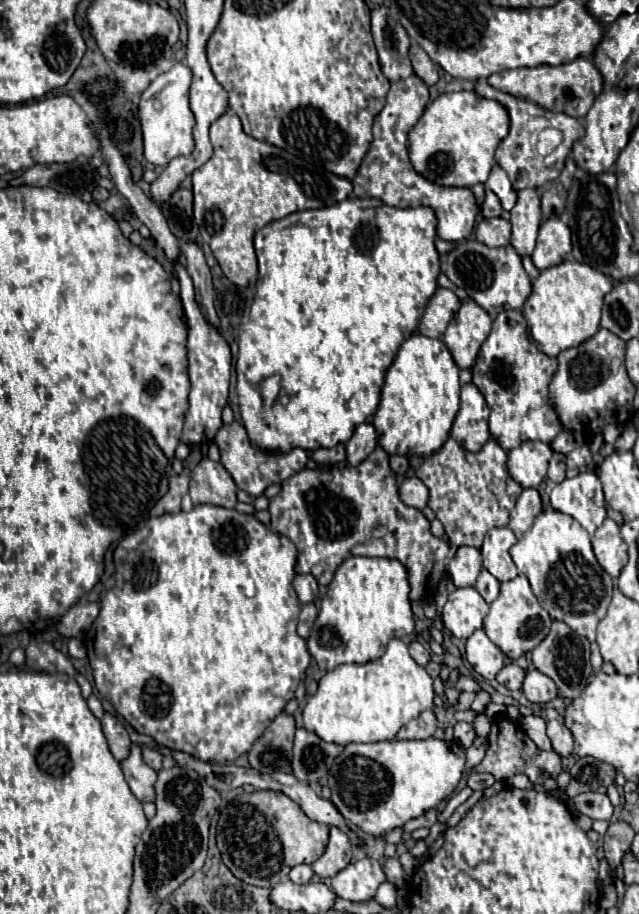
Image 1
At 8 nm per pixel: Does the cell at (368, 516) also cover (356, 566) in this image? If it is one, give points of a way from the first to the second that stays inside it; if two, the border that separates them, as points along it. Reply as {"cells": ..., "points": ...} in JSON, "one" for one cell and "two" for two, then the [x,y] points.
{"cells":"two","points":[[328,586],[334,578],[336,569],[348,557],[394,558],[399,559],[408,569],[411,602]]}

